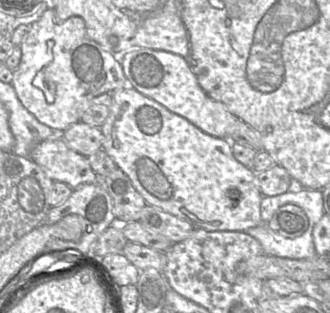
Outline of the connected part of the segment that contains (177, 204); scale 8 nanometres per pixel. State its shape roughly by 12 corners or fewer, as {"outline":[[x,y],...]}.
{"outline":[[126,86],[102,148],[147,204],[208,231],[262,223],[228,138]]}

